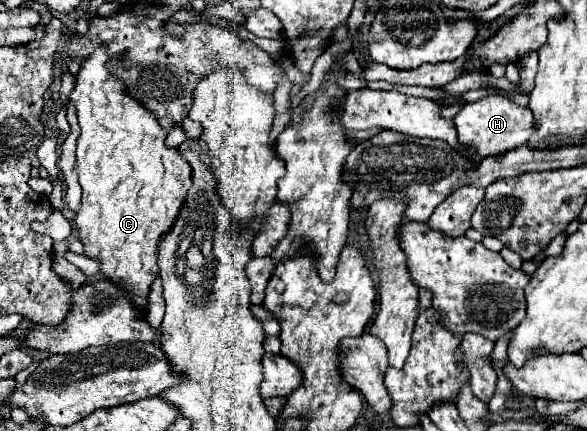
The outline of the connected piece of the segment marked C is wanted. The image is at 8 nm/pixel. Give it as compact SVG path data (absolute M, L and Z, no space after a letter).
M98 46L82 64L76 88L70 94L76 104L76 116L82 130L76 144L76 172L82 186L82 204L74 222L84 244L84 254L102 262L102 276L124 282L132 300L138 306L146 306L152 280L158 274L158 242L160 236L172 228L190 188L190 166L176 148L166 146L168 132L158 122L158 116L128 94L124 80L116 78L106 68L108 62L114 62L112 54L108 54L108 46Z

